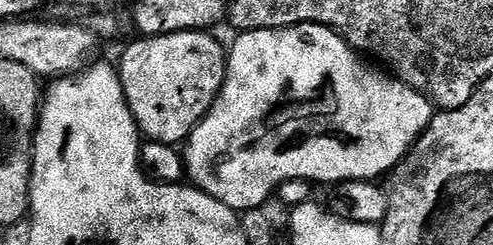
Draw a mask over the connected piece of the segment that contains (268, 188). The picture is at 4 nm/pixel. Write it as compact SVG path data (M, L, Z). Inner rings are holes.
M296 24L294 28L262 28L252 32L239 32L227 52L227 77L219 91L219 97L205 114L203 121L191 131L185 141L185 172L190 183L205 194L217 198L225 206L237 213L245 213L251 208L262 209L266 200L276 195L279 187L293 179L308 180L315 186L327 184L334 186L346 180L374 180L379 176L386 177L402 161L419 135L429 126L433 115L431 101L425 99L417 90L413 90L405 82L396 80L390 71L368 62L355 49L350 48L339 33L320 24Z

